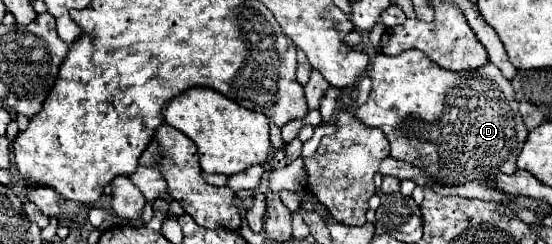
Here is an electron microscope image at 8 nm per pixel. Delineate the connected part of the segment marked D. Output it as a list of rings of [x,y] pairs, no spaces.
[[[406,50],[406,52],[396,54],[396,56],[376,54],[368,76],[372,78],[372,90],[370,90],[368,102],[356,110],[356,116],[366,126],[376,126],[384,132],[384,136],[390,142],[390,156],[392,158],[420,168],[426,174],[428,180],[436,180],[436,184],[440,184],[440,186],[458,186],[458,184],[466,184],[466,182],[484,182],[484,178],[490,178],[490,176],[496,176],[496,174],[514,174],[518,170],[516,158],[518,158],[518,152],[522,152],[522,146],[528,138],[528,130],[526,130],[526,126],[522,122],[522,116],[518,112],[518,104],[514,100],[512,86],[508,84],[508,80],[502,76],[502,72],[494,64],[486,64],[484,68],[478,68],[478,72],[448,72],[448,70],[432,64],[432,60],[428,60],[428,56],[424,52]]]

